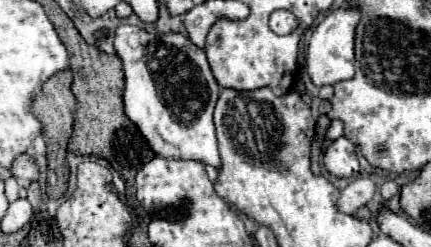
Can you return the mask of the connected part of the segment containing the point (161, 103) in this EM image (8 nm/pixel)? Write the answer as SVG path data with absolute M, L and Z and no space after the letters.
M122 24L114 36L114 48L124 64L124 110L138 126L148 146L168 160L196 160L220 170L212 112L220 86L212 76L206 54L188 36L148 34L146 30Z

